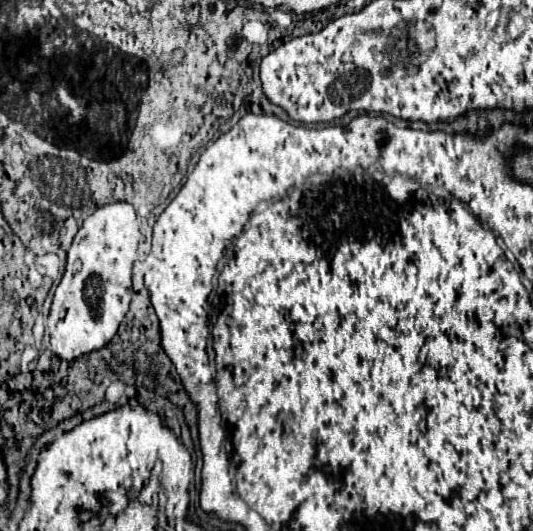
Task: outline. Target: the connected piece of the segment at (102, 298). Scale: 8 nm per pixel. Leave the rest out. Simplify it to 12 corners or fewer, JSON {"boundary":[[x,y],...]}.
{"boundary":[[127,201],[99,207],[67,251],[47,323],[73,361],[117,333],[139,237]]}

